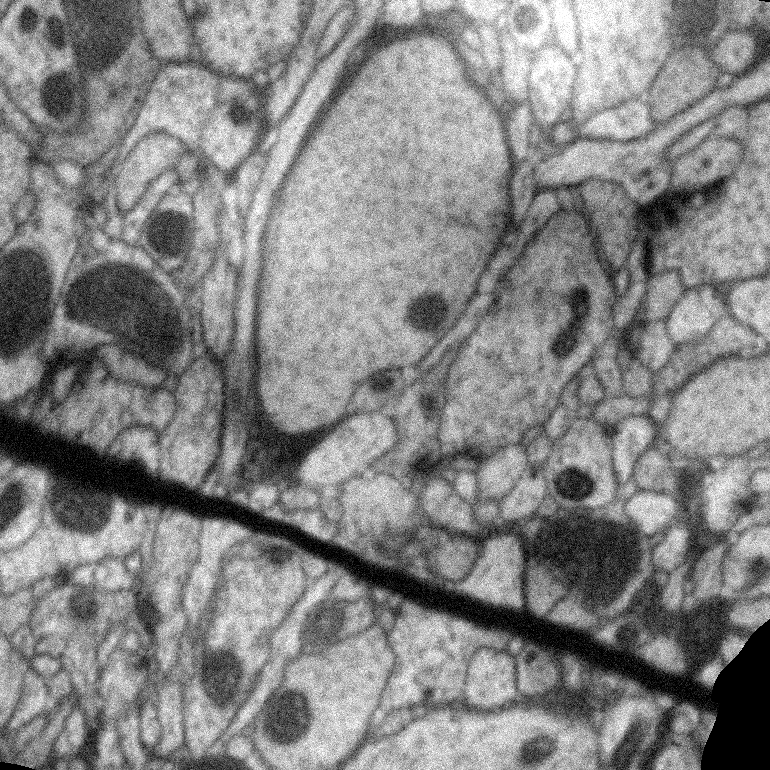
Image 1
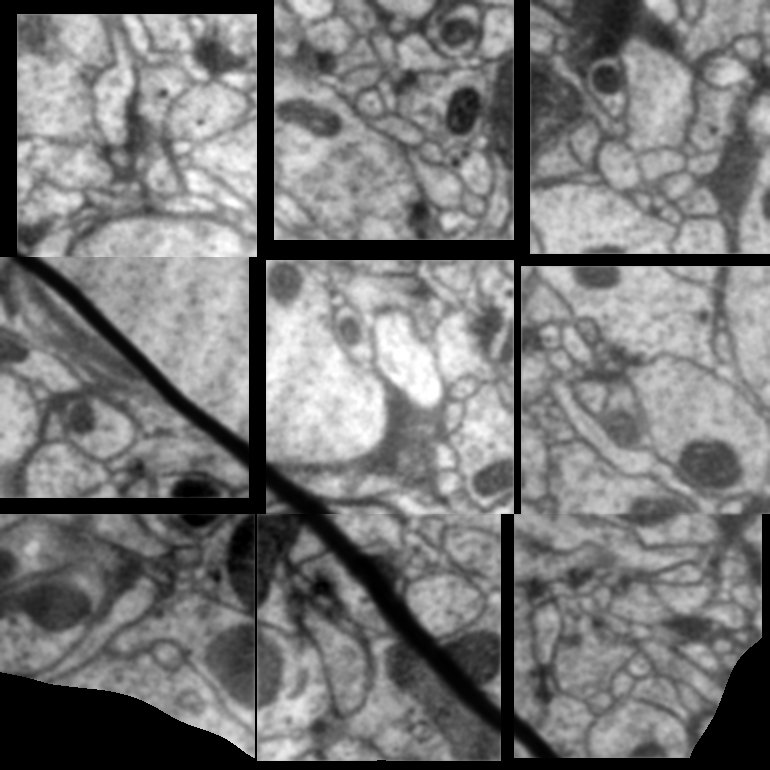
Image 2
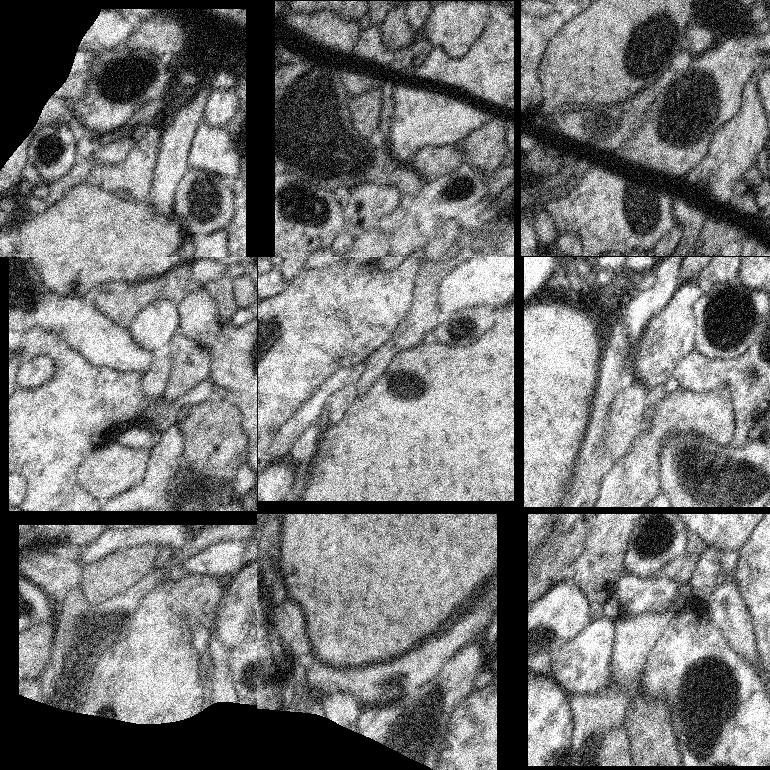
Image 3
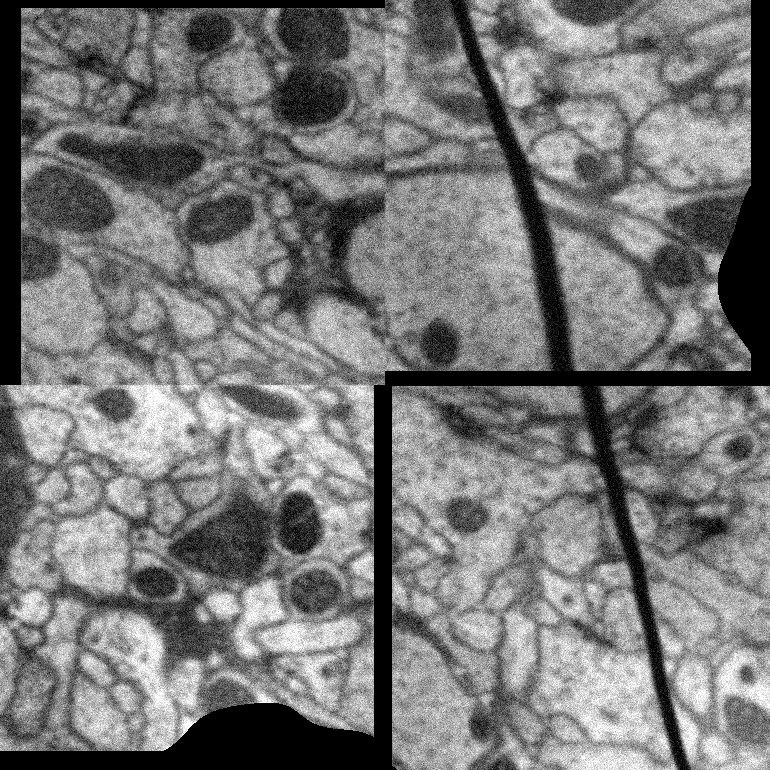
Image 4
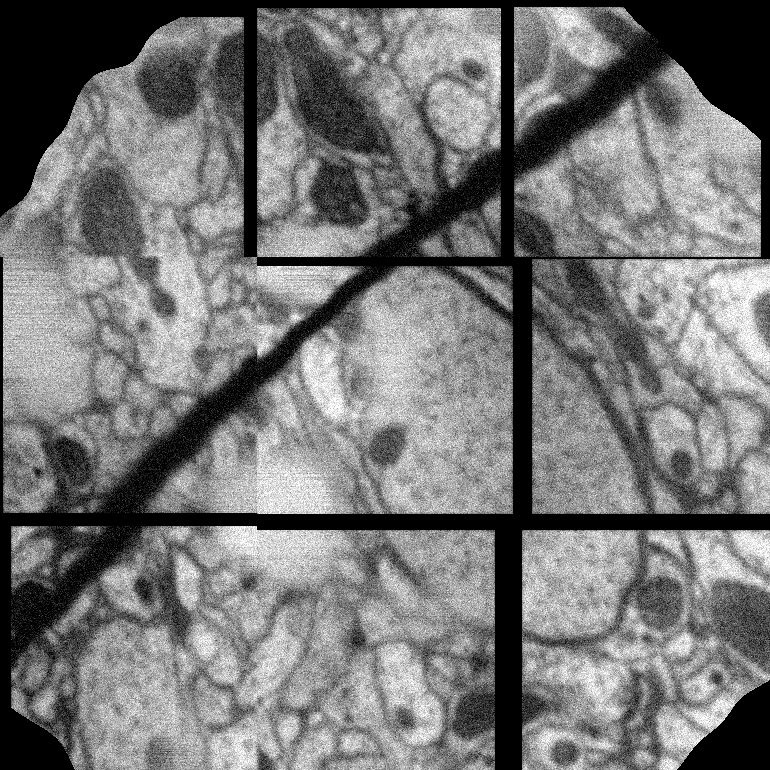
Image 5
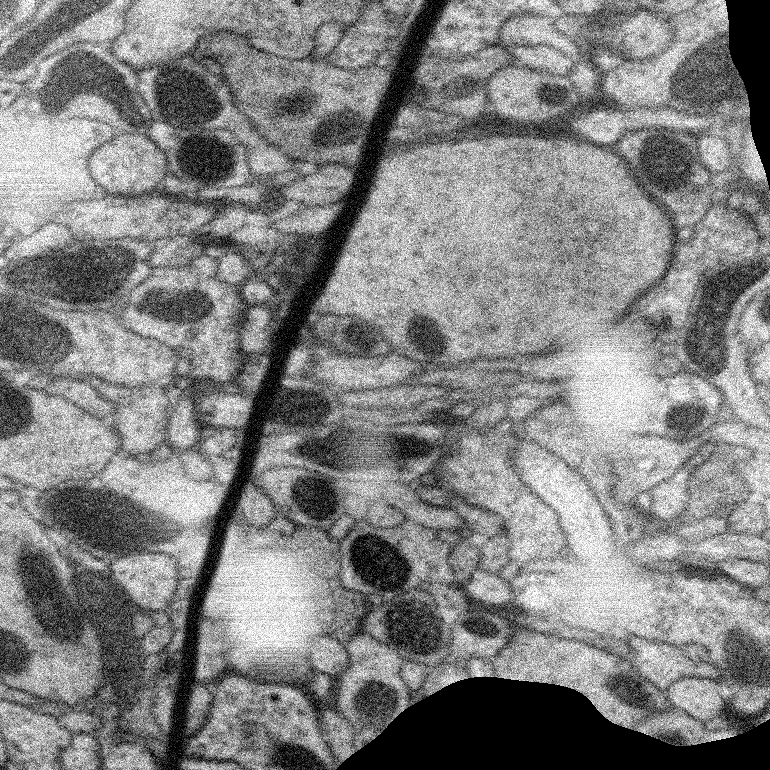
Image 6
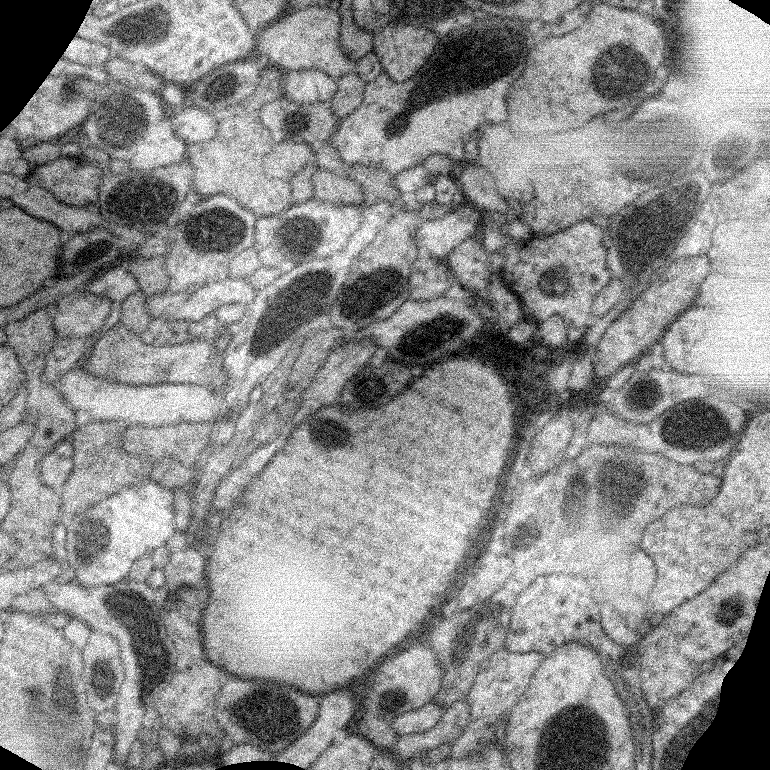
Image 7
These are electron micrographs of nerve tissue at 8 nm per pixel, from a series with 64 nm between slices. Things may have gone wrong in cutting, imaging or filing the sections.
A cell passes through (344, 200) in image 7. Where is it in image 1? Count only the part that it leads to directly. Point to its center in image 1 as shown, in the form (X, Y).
(452, 559)

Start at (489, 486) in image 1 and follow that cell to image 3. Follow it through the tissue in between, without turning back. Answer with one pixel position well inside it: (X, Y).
(368, 249)

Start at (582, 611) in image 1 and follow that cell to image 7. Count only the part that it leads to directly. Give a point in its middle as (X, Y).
(311, 124)

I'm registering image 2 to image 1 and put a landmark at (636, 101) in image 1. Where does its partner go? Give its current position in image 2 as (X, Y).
(92, 81)

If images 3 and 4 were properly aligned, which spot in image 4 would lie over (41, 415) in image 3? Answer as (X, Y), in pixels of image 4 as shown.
(603, 706)

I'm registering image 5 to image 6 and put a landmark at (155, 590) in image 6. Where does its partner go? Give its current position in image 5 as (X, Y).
(81, 275)

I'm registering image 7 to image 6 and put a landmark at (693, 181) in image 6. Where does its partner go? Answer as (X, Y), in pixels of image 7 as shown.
(244, 723)

